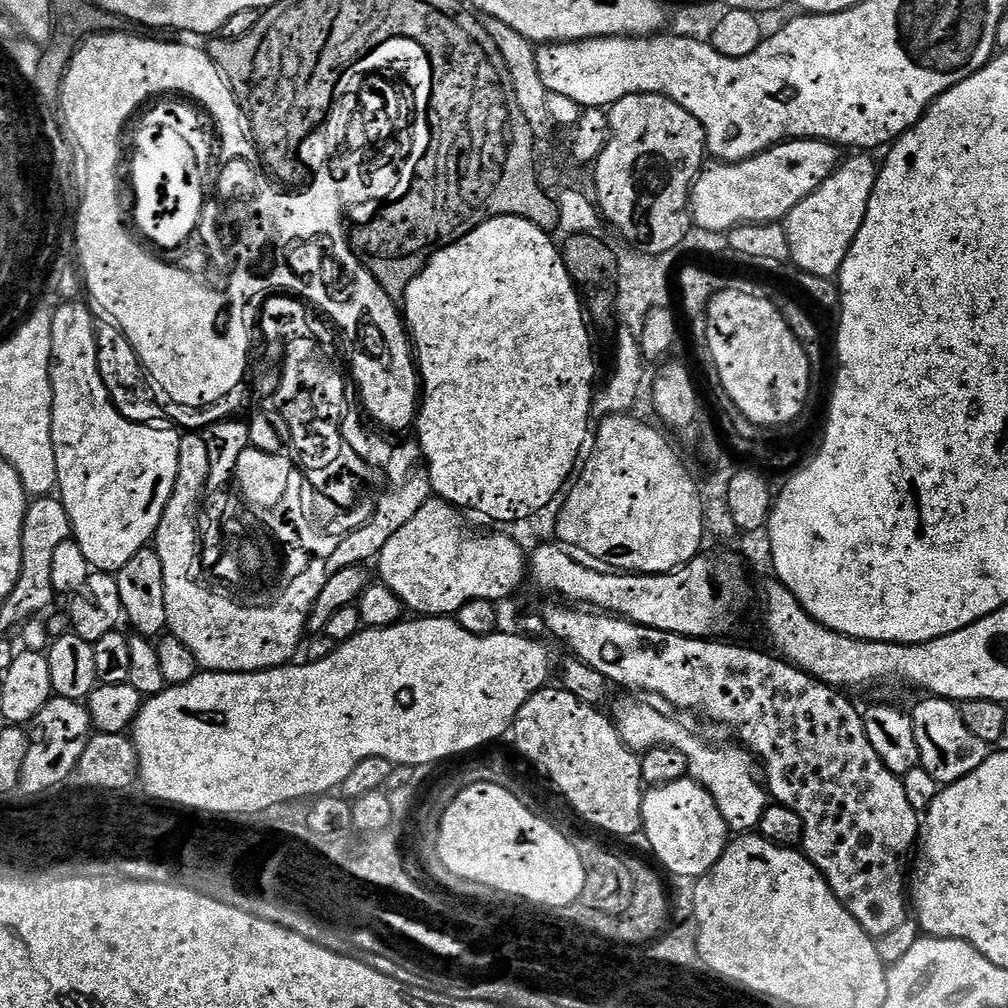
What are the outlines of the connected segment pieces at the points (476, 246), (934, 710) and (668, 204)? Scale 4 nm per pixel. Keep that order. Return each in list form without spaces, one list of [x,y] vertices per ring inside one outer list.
[[[517,216],[490,218],[482,222],[482,226],[478,226],[463,240],[435,252],[428,260],[428,265],[414,278],[414,282],[410,282],[402,305],[402,316],[406,321],[411,343],[414,345],[418,376],[422,381],[422,403],[414,421],[414,432],[420,435],[420,448],[424,451],[425,462],[428,463],[426,475],[431,491],[439,499],[453,504],[458,509],[467,510],[469,513],[477,512],[488,520],[501,520],[504,526],[511,526],[530,518],[538,510],[545,508],[549,502],[557,499],[573,479],[581,463],[582,453],[590,440],[588,420],[593,419],[592,383],[596,380],[596,360],[592,357],[592,340],[588,337],[590,324],[586,319],[582,297],[576,291],[576,286],[572,283],[564,265],[561,249],[557,245],[556,248],[552,245],[552,239],[549,233],[534,226],[534,222],[526,218]]]
[[[924,698],[916,709],[911,709],[912,725],[914,726],[914,738],[918,742],[918,754],[920,755],[920,767],[930,774],[941,786],[947,786],[958,782],[966,774],[978,770],[982,762],[990,755],[990,745],[982,742],[962,722],[962,714],[959,707],[951,700],[939,698]]]
[[[630,94],[622,102],[607,109],[610,122],[610,138],[596,160],[595,203],[605,221],[616,227],[616,232],[624,240],[629,240],[635,251],[658,258],[663,252],[676,252],[680,243],[693,231],[694,221],[689,211],[692,186],[696,183],[706,164],[704,127],[690,114],[682,110],[678,102],[658,94]]]

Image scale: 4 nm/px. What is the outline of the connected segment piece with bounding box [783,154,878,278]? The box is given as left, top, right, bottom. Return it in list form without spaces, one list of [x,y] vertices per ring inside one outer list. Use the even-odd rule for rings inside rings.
[[[868,154],[849,156],[852,156],[849,160],[848,157],[841,159],[834,174],[830,174],[830,178],[826,178],[826,182],[822,182],[822,186],[818,186],[818,190],[814,190],[814,194],[810,194],[805,200],[798,202],[798,206],[794,206],[794,210],[790,210],[790,214],[783,221],[786,238],[790,242],[791,263],[797,264],[795,267],[807,275],[839,277],[842,262],[866,218],[866,210],[870,206],[870,194],[876,185],[878,164],[877,161],[872,161],[868,157],[871,155]]]

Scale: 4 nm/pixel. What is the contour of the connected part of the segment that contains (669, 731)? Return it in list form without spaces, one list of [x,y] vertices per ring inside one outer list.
[[[628,700],[616,708],[614,715],[616,729],[620,732],[622,742],[637,754],[643,754],[650,748],[673,748],[682,750],[688,759],[688,776],[696,780],[710,795],[718,806],[722,818],[728,823],[732,834],[748,834],[759,829],[760,819],[768,809],[770,797],[765,785],[752,773],[754,757],[747,748],[739,743],[724,744],[721,748],[711,748],[700,736],[695,736],[684,724],[663,716],[656,708],[648,704],[639,704]]]

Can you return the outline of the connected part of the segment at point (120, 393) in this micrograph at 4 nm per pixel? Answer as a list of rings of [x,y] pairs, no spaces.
[[[111,322],[97,323],[96,349],[98,350],[98,370],[102,374],[102,382],[106,386],[116,409],[126,419],[134,421],[135,424],[152,424],[153,422],[163,421],[160,419],[167,414],[168,408],[170,409],[169,401],[166,399],[164,391],[152,381],[148,371],[144,369],[144,363],[140,361],[134,346],[130,346],[130,342],[124,337],[122,330]]]

